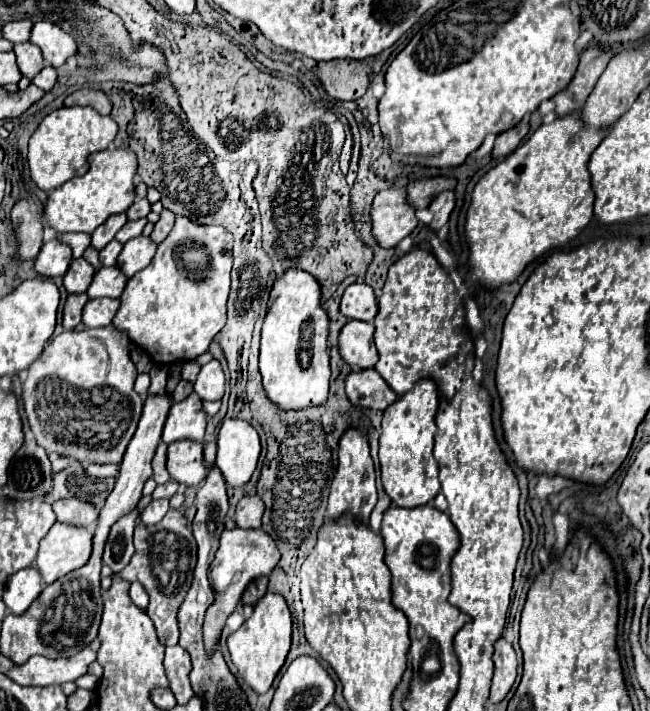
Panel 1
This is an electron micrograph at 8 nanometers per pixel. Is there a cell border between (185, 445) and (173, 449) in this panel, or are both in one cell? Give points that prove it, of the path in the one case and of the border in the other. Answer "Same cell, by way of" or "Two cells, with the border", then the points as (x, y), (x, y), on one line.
Same cell, by way of (175, 456)

